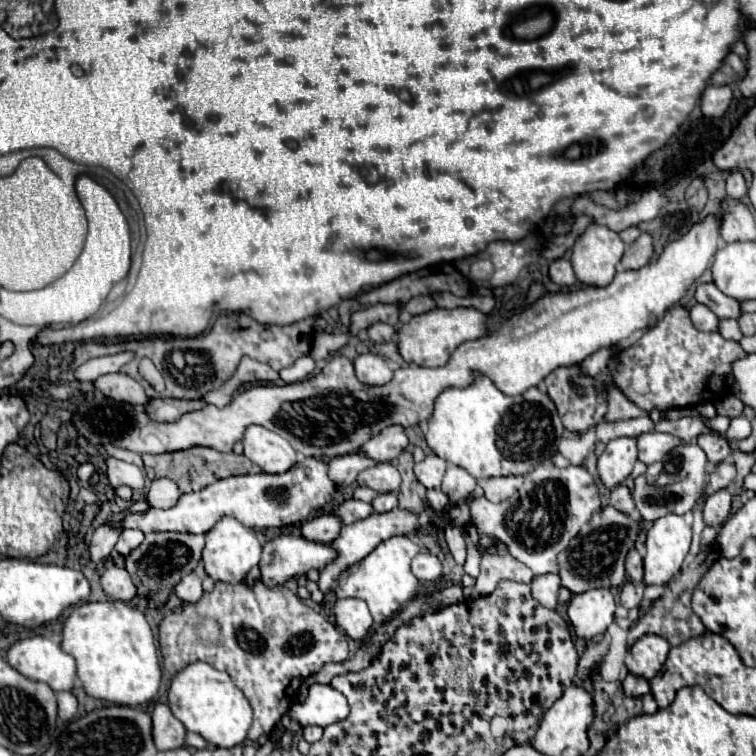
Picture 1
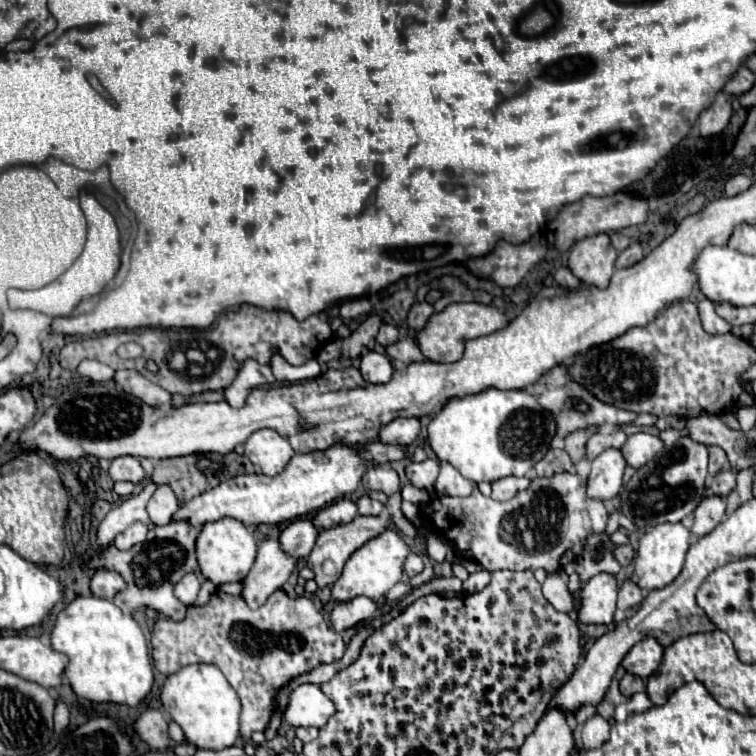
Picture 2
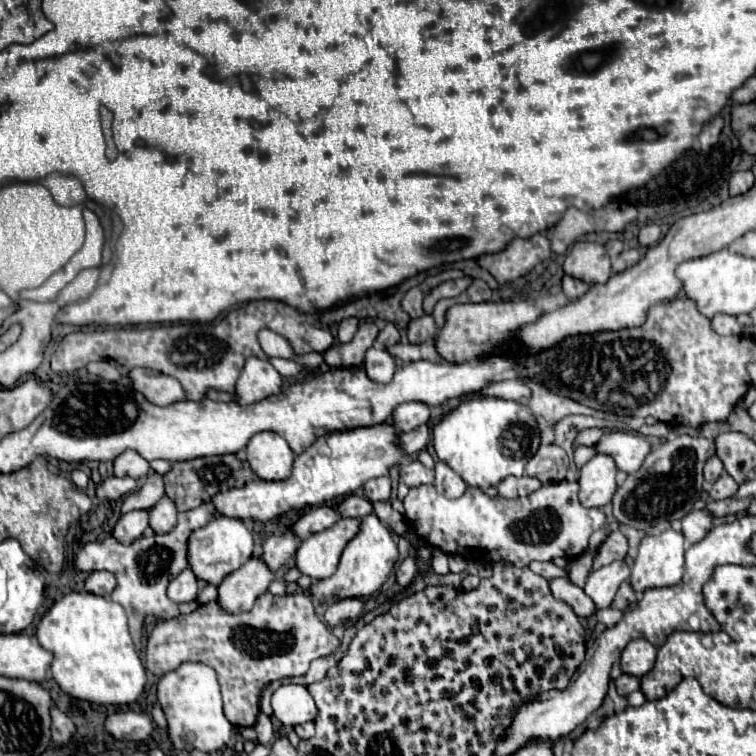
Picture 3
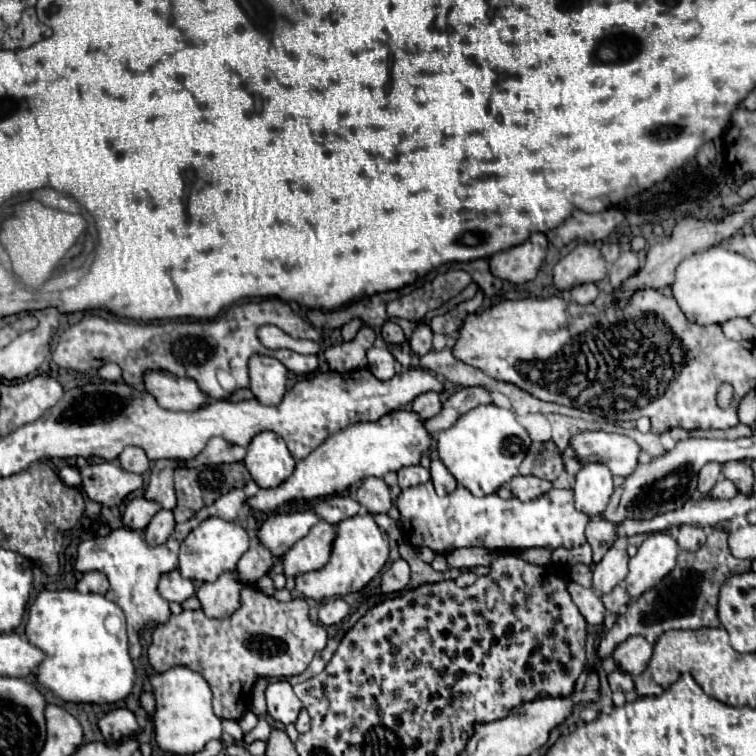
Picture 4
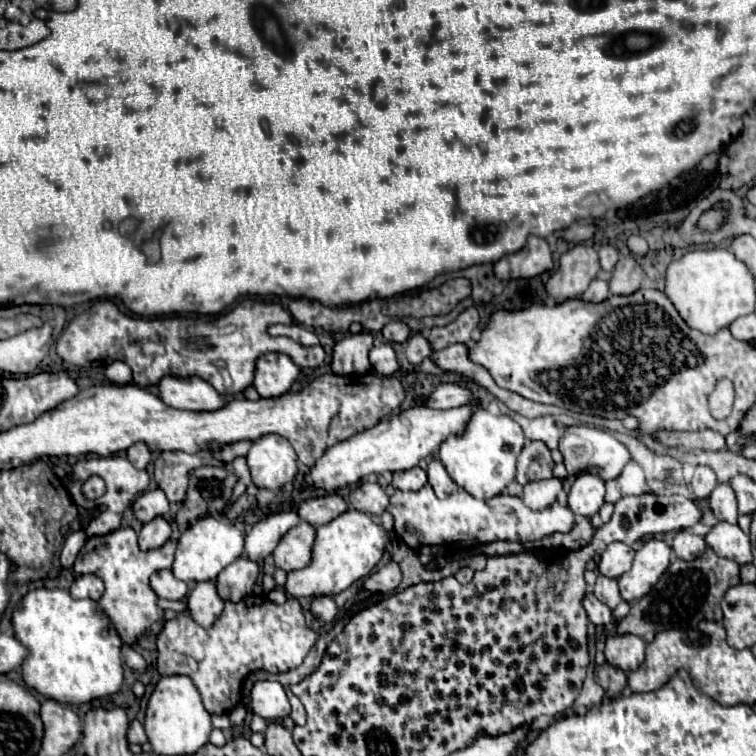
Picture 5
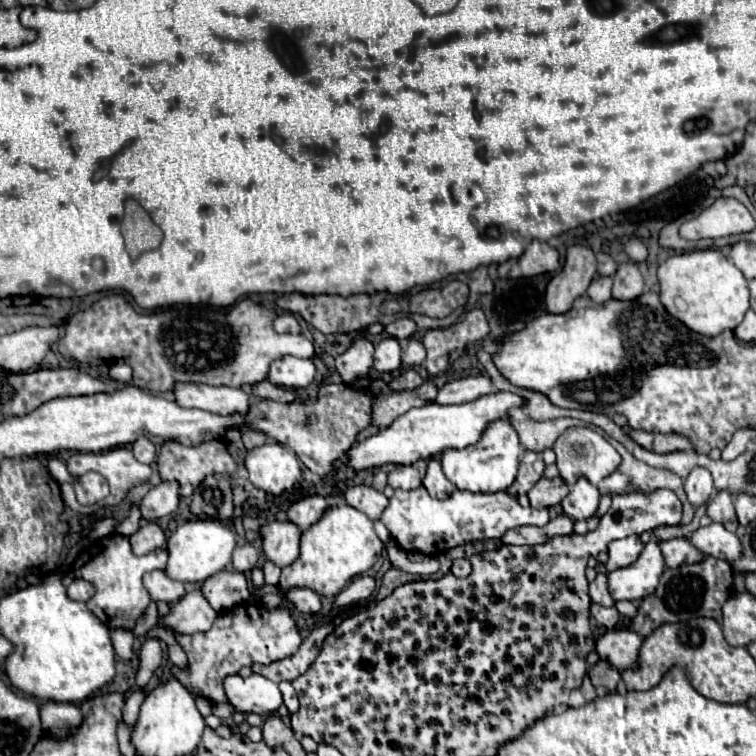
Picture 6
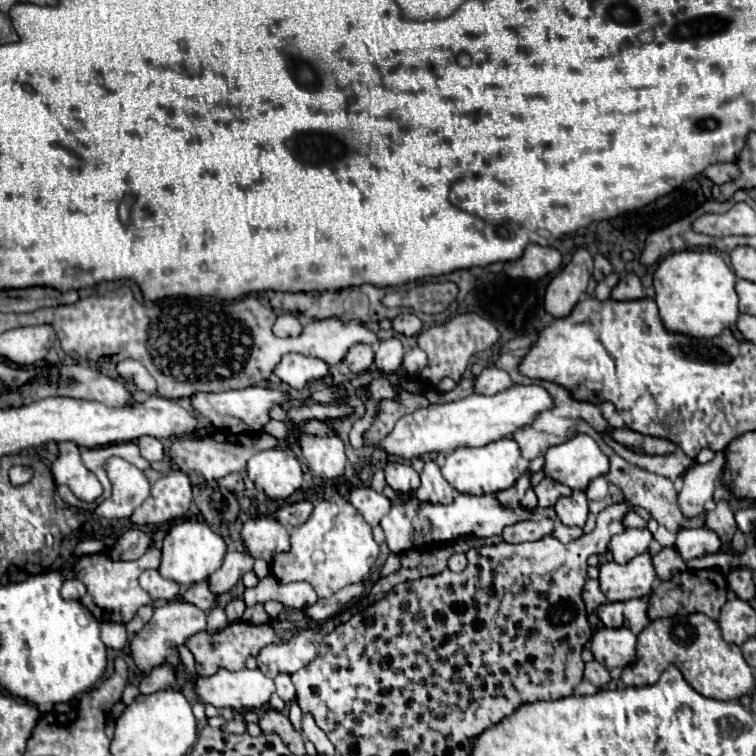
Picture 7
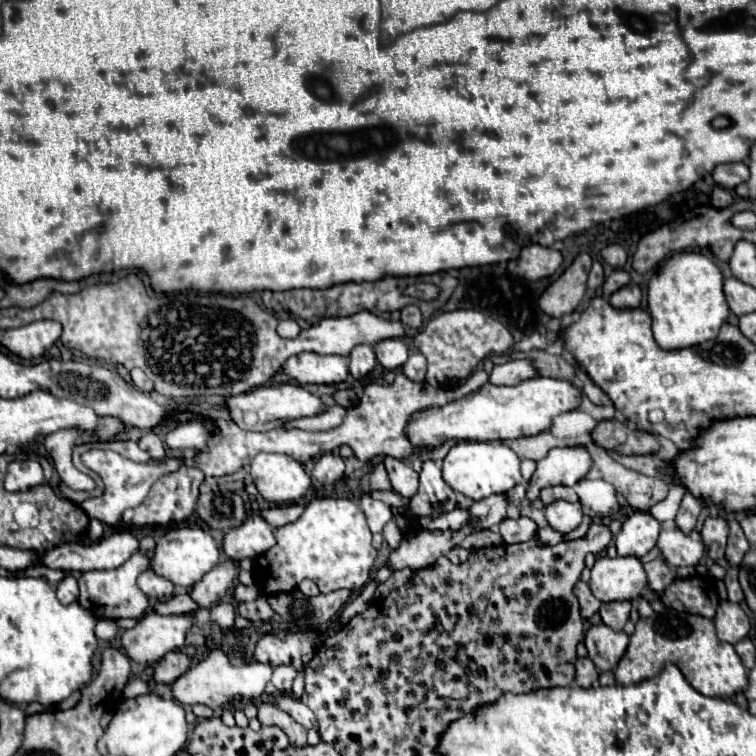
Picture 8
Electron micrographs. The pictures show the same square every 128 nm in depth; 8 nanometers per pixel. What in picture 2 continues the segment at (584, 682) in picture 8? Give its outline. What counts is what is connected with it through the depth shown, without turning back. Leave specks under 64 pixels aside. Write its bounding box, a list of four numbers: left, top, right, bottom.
[620,674,646,698]

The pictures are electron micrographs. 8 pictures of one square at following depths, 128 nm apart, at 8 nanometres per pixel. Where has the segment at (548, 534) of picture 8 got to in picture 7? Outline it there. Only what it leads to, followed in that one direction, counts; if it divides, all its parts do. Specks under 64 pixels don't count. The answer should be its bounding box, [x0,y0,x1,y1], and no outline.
[554,520,584,542]

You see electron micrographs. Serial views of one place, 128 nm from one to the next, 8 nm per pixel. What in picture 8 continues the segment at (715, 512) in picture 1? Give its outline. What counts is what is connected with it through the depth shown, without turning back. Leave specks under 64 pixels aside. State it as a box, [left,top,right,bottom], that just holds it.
[644,558,676,594]

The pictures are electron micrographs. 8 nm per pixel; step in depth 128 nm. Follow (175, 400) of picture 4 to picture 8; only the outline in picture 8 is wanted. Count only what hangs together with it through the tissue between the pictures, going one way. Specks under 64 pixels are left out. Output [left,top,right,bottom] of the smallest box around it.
[224,384,324,432]

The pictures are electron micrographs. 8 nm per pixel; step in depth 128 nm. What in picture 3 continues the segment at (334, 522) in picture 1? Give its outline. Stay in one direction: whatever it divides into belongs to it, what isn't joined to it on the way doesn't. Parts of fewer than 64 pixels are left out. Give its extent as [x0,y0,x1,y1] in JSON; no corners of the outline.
[262,528,300,570]

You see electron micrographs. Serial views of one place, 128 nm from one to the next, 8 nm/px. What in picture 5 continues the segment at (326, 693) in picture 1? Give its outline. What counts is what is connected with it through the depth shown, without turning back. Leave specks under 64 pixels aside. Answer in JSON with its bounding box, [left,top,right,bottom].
[250,682,290,720]

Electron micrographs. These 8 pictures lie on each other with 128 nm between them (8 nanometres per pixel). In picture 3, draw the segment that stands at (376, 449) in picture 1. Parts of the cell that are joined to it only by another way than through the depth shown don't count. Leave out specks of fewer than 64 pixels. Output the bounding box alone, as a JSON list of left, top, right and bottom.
[392,404,430,434]

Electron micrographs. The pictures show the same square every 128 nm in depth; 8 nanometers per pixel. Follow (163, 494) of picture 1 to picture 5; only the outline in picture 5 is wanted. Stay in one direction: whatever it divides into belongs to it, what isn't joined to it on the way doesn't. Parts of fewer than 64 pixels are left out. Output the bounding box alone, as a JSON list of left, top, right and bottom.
[138,516,170,550]

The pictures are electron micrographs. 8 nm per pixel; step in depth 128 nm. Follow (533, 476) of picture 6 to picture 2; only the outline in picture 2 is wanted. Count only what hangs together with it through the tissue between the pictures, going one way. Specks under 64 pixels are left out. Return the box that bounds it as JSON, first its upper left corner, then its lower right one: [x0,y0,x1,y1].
[536,450,572,476]

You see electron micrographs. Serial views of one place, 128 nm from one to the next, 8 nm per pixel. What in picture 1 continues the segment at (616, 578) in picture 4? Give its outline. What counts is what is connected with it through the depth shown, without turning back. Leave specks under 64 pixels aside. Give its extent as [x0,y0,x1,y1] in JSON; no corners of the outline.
[568,590,614,640]

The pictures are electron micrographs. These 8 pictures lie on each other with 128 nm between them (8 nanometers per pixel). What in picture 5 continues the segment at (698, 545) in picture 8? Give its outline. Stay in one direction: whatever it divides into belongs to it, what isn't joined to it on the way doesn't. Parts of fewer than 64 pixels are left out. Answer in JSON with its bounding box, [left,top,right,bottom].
[706,522,752,564]

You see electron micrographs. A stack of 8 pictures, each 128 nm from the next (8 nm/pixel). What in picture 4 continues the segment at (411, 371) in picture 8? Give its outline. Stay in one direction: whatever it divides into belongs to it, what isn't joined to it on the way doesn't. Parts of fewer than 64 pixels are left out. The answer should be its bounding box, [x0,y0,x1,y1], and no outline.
[410,324,432,356]

